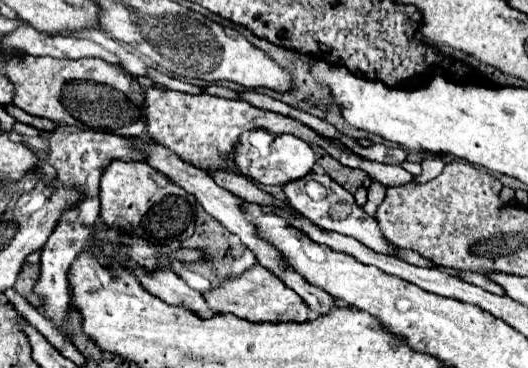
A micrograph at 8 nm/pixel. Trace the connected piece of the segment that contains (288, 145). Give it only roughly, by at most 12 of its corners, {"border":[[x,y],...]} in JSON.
{"border":[[275,136],[267,154],[239,142],[239,174],[287,184],[313,170],[311,146]]}

